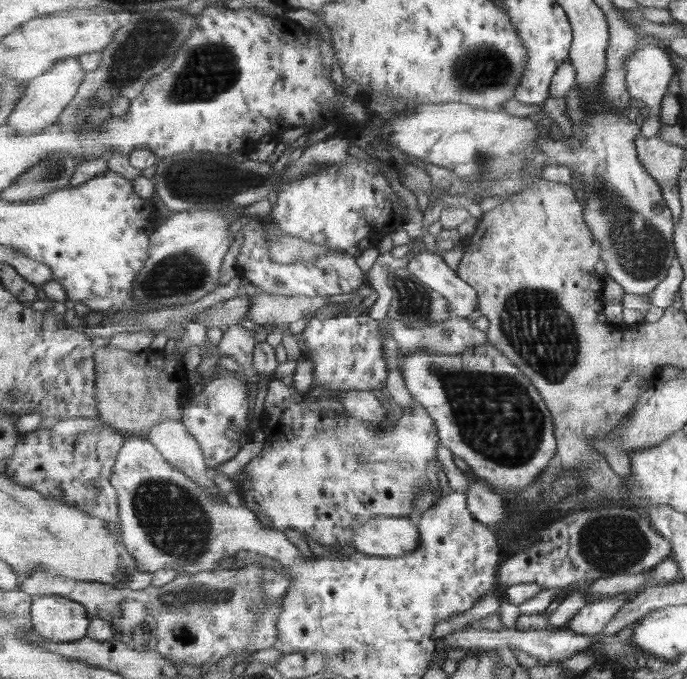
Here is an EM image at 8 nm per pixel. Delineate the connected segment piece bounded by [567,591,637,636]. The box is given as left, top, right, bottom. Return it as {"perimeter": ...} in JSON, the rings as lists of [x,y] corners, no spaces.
{"perimeter":[[[625,591],[620,595],[605,597],[599,602],[590,603],[584,610],[581,609],[581,612],[573,618],[567,628],[583,636],[601,634],[608,627],[608,624],[612,622],[614,616],[636,594],[635,592]]]}

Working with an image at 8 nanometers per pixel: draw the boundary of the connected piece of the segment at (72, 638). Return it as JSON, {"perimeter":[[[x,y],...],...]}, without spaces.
{"perimeter":[[[45,595],[32,605],[35,632],[55,642],[75,642],[87,637],[91,622],[83,604],[58,595]]]}

